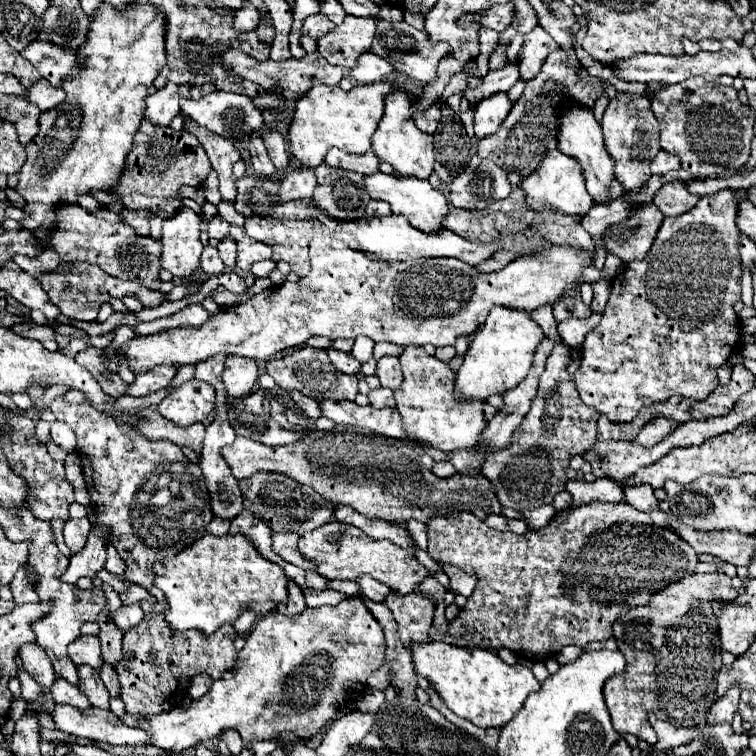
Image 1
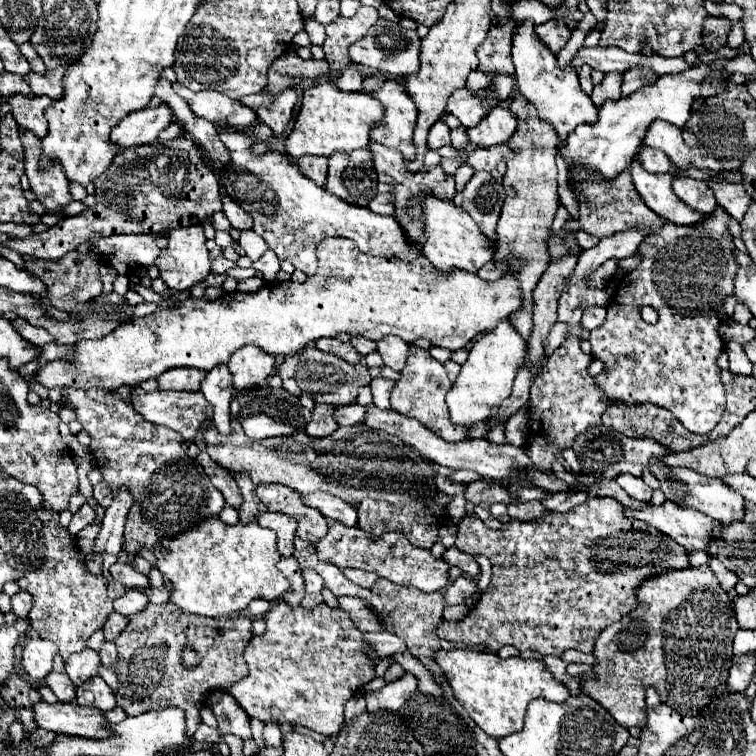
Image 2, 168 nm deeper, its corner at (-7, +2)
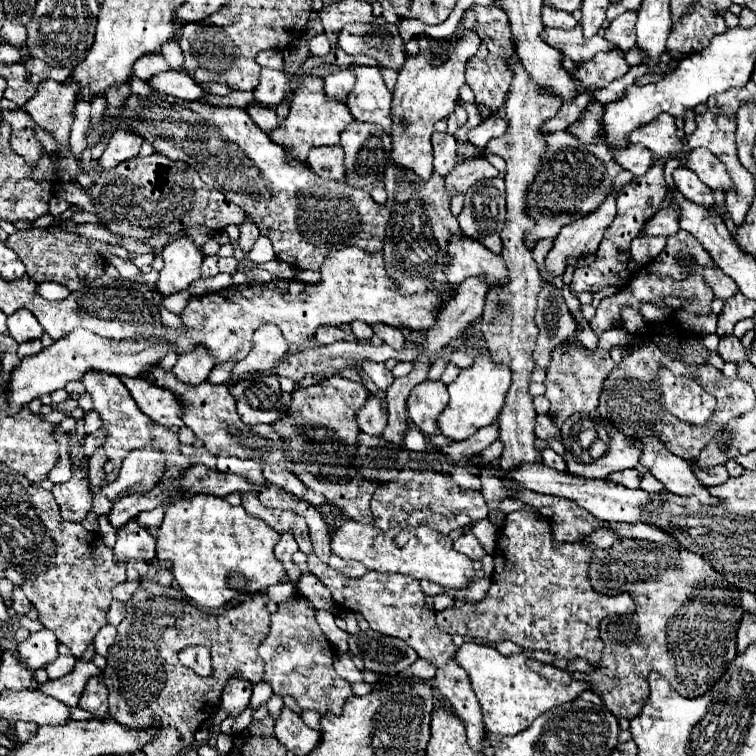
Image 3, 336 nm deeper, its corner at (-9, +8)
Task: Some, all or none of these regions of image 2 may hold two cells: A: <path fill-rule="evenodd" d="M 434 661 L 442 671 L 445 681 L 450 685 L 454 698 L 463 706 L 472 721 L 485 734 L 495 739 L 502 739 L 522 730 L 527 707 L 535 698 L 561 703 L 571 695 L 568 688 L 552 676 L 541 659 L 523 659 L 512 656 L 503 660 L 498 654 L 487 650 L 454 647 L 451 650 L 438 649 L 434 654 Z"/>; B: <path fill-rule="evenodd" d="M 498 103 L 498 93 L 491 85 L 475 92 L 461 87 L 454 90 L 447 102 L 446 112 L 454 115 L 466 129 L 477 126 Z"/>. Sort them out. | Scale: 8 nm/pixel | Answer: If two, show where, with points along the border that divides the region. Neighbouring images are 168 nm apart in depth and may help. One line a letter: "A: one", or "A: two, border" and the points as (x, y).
A: one
B: one

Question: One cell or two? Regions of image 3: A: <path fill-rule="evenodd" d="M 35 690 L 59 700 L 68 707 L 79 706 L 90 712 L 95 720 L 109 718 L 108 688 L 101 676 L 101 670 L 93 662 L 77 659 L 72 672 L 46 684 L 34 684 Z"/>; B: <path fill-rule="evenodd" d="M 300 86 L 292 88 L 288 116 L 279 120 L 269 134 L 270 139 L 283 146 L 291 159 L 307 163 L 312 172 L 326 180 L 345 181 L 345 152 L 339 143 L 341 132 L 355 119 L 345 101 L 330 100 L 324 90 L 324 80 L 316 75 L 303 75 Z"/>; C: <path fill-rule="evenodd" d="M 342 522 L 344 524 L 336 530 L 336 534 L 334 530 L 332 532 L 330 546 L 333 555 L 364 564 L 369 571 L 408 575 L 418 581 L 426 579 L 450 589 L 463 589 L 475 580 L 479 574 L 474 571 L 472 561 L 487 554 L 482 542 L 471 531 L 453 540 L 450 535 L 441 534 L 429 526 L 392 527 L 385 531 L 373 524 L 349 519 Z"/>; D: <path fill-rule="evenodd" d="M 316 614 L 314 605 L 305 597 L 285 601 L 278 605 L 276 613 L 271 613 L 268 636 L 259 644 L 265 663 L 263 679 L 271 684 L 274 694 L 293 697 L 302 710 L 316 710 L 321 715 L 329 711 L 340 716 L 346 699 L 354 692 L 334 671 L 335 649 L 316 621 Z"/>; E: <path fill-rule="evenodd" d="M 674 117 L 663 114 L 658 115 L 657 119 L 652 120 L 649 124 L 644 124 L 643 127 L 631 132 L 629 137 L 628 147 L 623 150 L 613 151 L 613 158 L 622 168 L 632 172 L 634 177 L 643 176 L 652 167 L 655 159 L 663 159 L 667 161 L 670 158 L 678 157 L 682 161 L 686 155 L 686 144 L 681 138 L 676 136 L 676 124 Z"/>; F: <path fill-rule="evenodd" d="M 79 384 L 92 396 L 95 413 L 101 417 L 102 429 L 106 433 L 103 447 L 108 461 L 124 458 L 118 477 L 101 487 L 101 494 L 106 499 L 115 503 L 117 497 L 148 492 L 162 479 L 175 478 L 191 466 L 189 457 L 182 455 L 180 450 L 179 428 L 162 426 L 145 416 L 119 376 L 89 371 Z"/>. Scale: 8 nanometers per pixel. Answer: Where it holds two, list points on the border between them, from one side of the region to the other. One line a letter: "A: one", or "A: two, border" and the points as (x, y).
A: two, border (100, 675), (95, 674), (86, 682), (79, 696), (78, 705)
B: two, border (339, 143), (312, 147), (306, 156), (307, 162)
C: two, border (453, 540), (452, 546), (473, 560)
D: one
E: two, border (629, 143), (641, 143), (655, 158)
F: two, border (123, 457), (142, 446), (159, 449), (164, 454), (162, 478)

